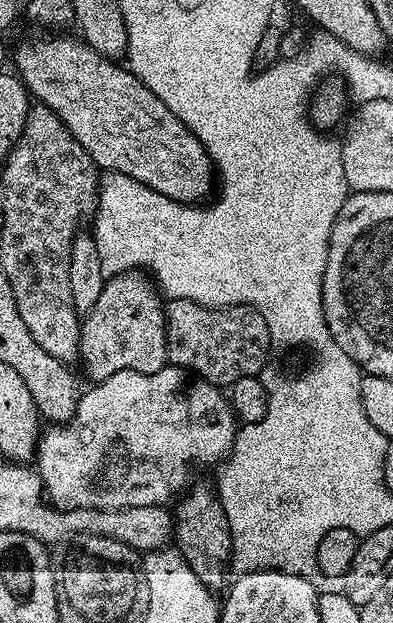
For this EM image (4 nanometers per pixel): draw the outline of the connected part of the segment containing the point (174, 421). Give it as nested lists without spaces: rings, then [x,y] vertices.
[[[167,366],[156,370],[152,374],[143,374],[143,372],[137,372],[136,370],[120,370],[120,374],[112,374],[112,378],[99,380],[90,387],[94,388],[89,389],[87,387],[83,391],[76,414],[72,416],[67,424],[56,424],[47,427],[47,432],[45,429],[41,433],[38,442],[36,471],[42,478],[42,487],[49,503],[63,510],[67,508],[124,510],[125,508],[152,506],[153,504],[169,505],[171,503],[169,500],[172,499],[171,501],[173,501],[191,483],[190,471],[193,470],[194,464],[221,465],[234,448],[236,417],[233,408],[230,406],[229,399],[224,395],[223,389],[219,385],[210,384],[207,380],[203,380],[201,376],[194,375],[193,372],[187,372],[184,368]]]

